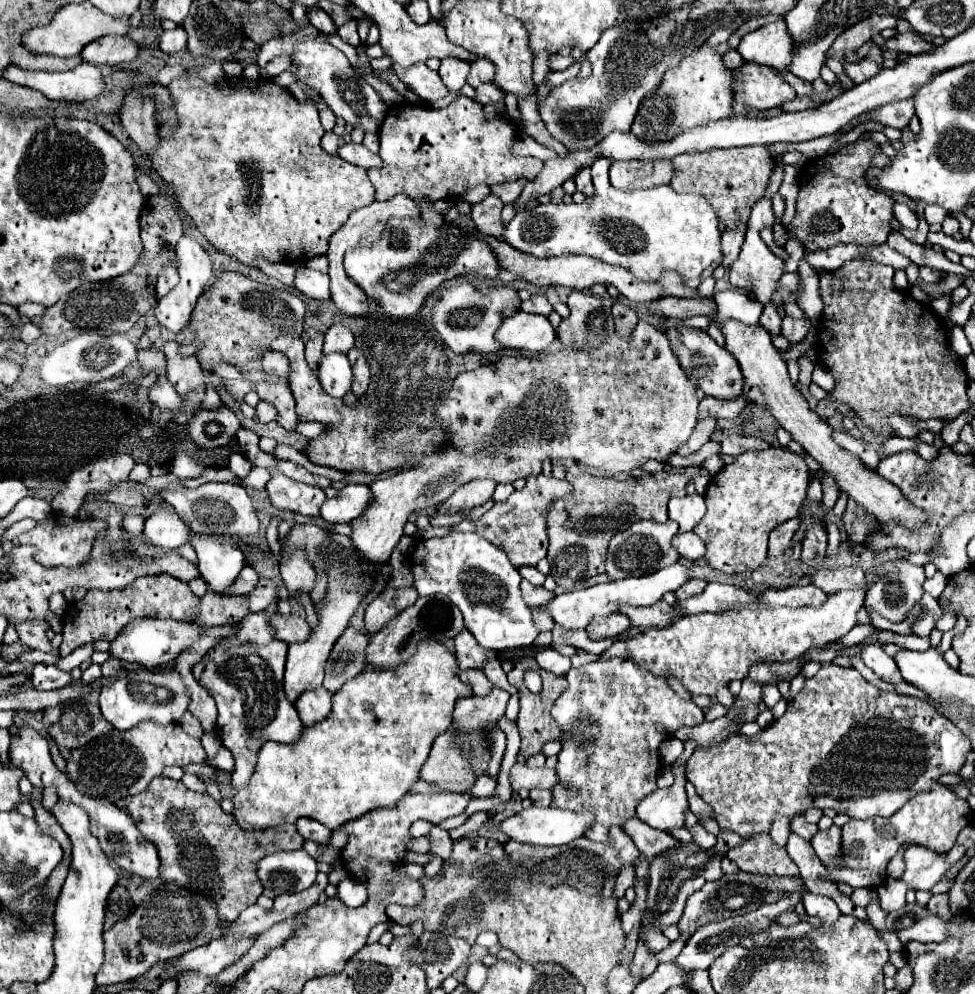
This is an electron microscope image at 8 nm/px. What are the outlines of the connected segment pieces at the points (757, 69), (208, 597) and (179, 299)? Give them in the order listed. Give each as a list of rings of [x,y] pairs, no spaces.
[[[744,63],[738,75],[742,85],[734,93],[734,115],[746,117],[748,109],[774,109],[780,107],[784,101],[796,97],[794,89],[772,67]]]
[[[209,586],[201,597],[200,612],[196,619],[190,619],[188,623],[196,623],[200,627],[216,627],[226,625],[232,621],[242,621],[248,615],[248,596],[226,596],[215,594]]]
[[[182,237],[176,245],[176,259],[178,259],[178,275],[180,275],[180,283],[168,293],[164,295],[158,305],[156,305],[156,319],[162,327],[166,327],[168,331],[172,333],[178,333],[186,327],[192,311],[194,311],[194,305],[196,305],[196,299],[200,297],[200,293],[204,291],[206,283],[210,281],[212,277],[212,261],[208,257],[208,253],[190,237]]]

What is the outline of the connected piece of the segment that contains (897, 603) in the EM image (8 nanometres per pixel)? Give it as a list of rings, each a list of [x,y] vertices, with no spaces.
[[[896,559],[886,565],[896,565],[894,571],[882,575],[864,601],[868,613],[878,613],[888,621],[900,623],[906,619],[910,609],[920,601],[924,589],[924,567],[912,565],[904,559]]]

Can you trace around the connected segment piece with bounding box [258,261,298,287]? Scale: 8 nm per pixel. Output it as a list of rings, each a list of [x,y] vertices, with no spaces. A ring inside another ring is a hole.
[[[260,261],[258,267],[260,267],[266,275],[282,281],[286,287],[294,287],[294,277],[296,277],[296,271],[298,271],[296,265],[290,265],[290,263],[272,263],[272,265],[270,265],[270,263]]]

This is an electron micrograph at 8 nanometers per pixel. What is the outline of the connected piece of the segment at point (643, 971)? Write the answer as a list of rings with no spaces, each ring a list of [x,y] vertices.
[[[638,941],[638,947],[634,953],[634,963],[632,963],[632,973],[648,977],[652,971],[656,971],[656,967],[658,967],[656,953],[650,951],[644,941]]]

